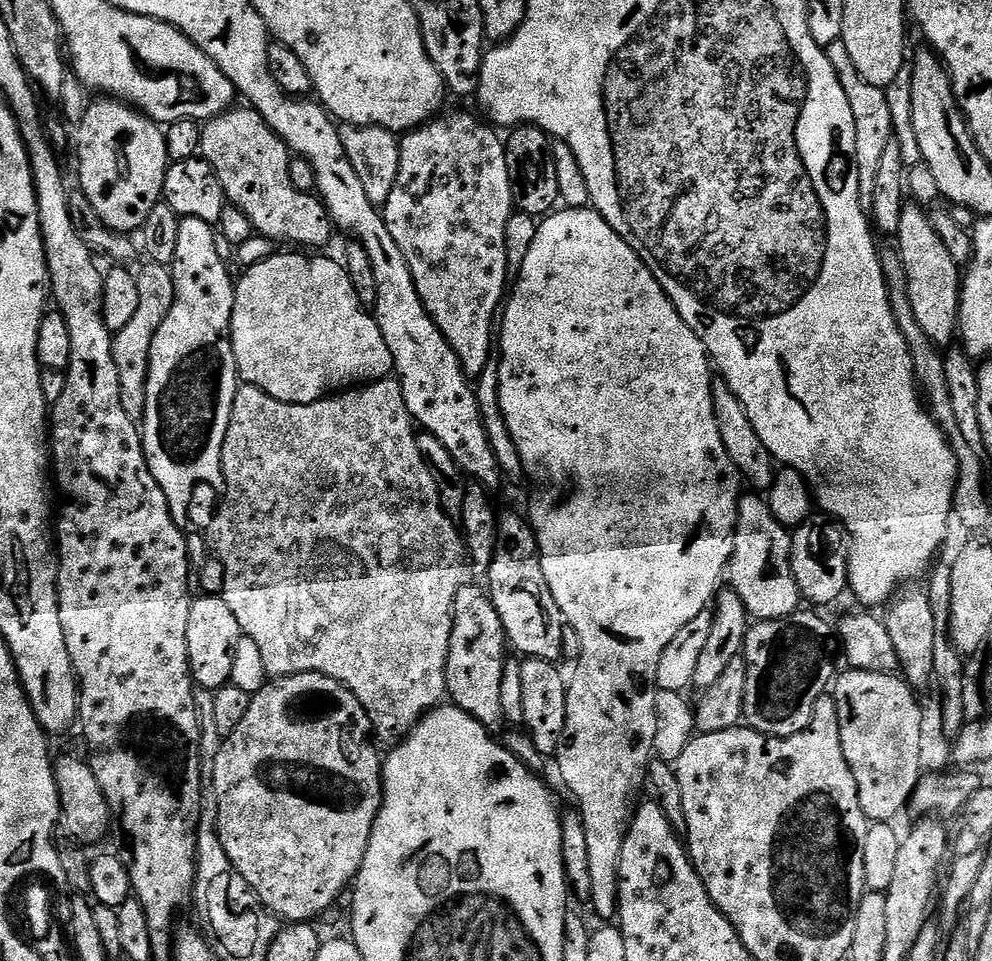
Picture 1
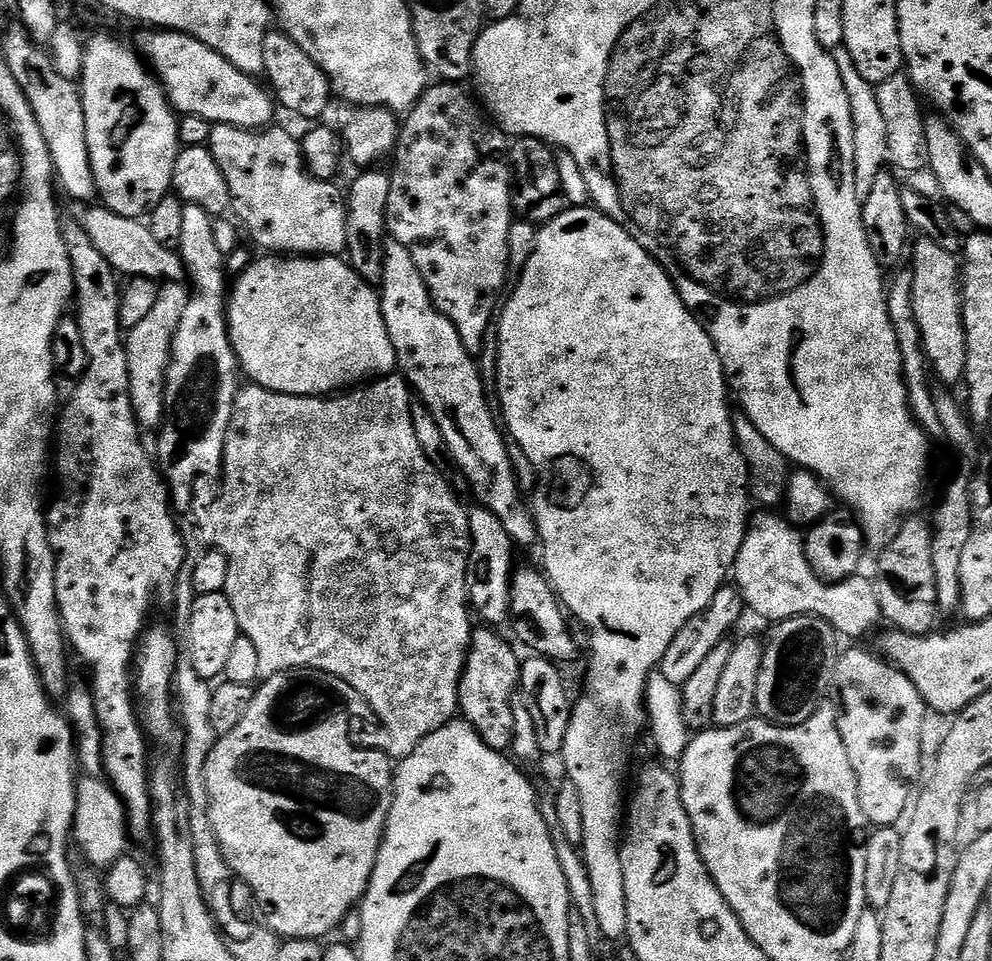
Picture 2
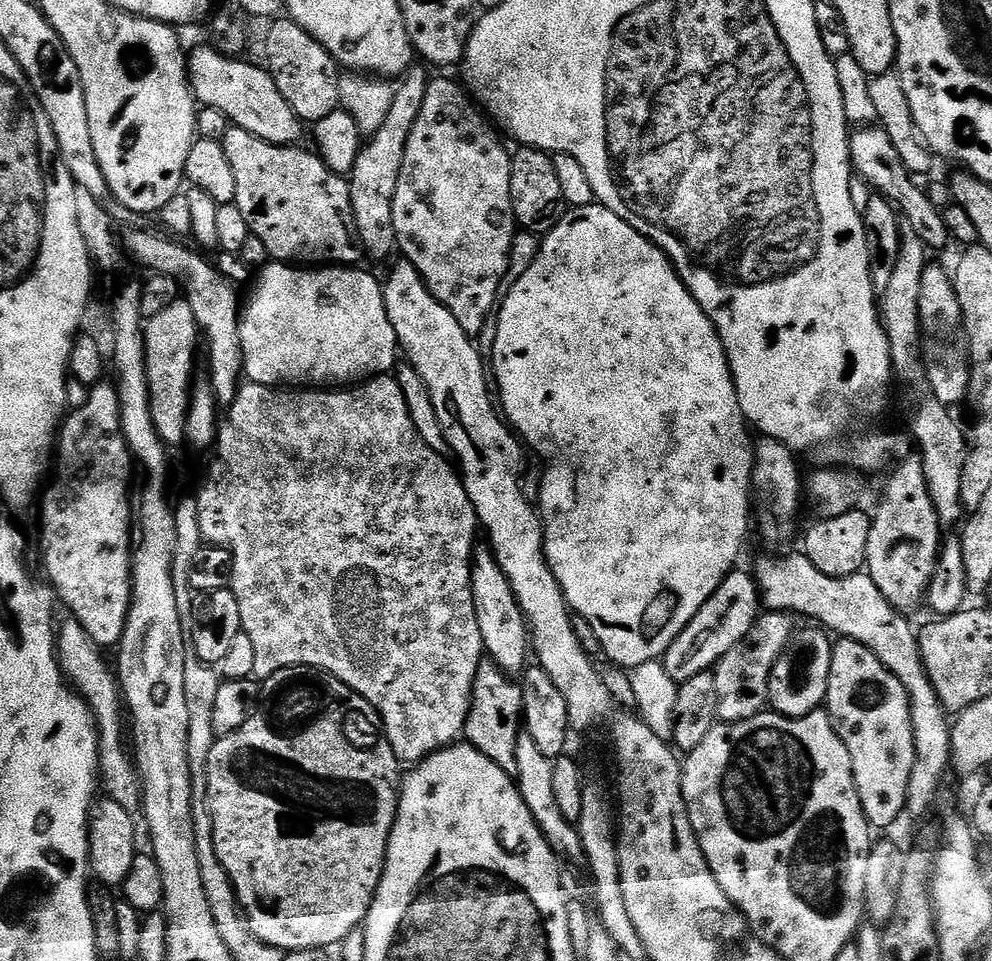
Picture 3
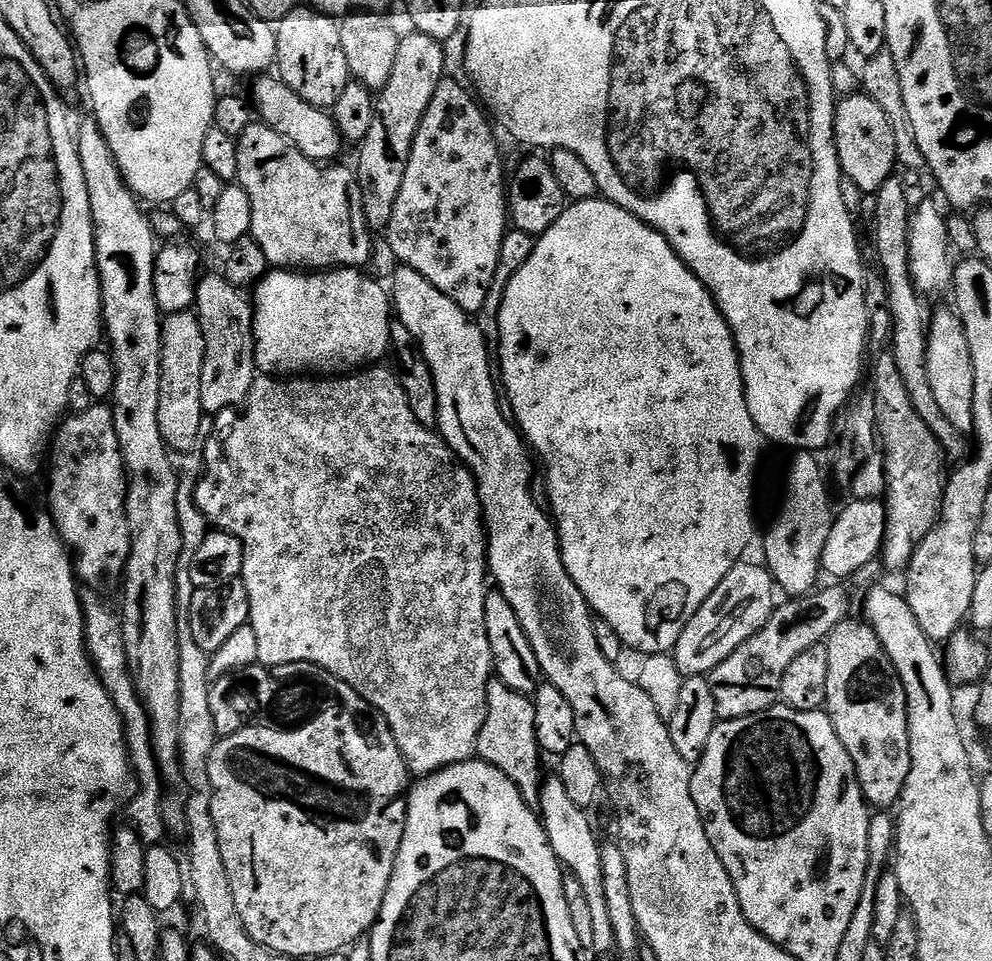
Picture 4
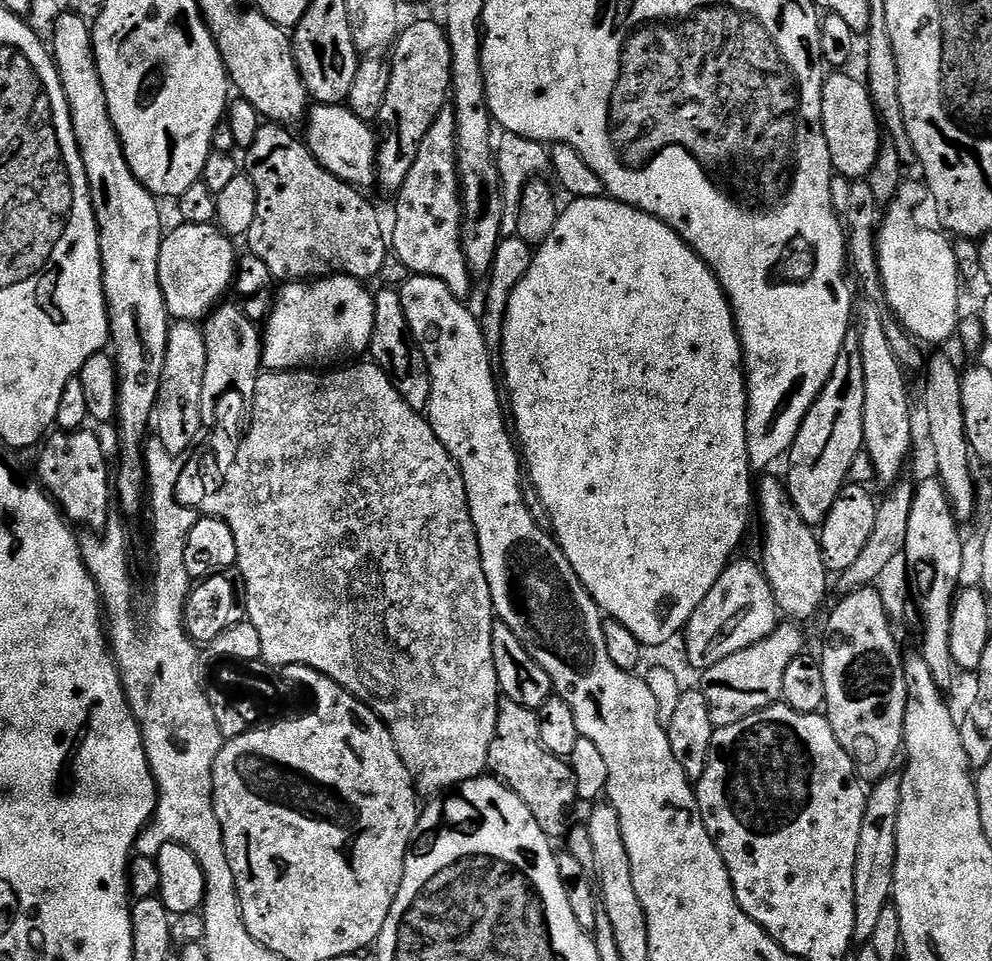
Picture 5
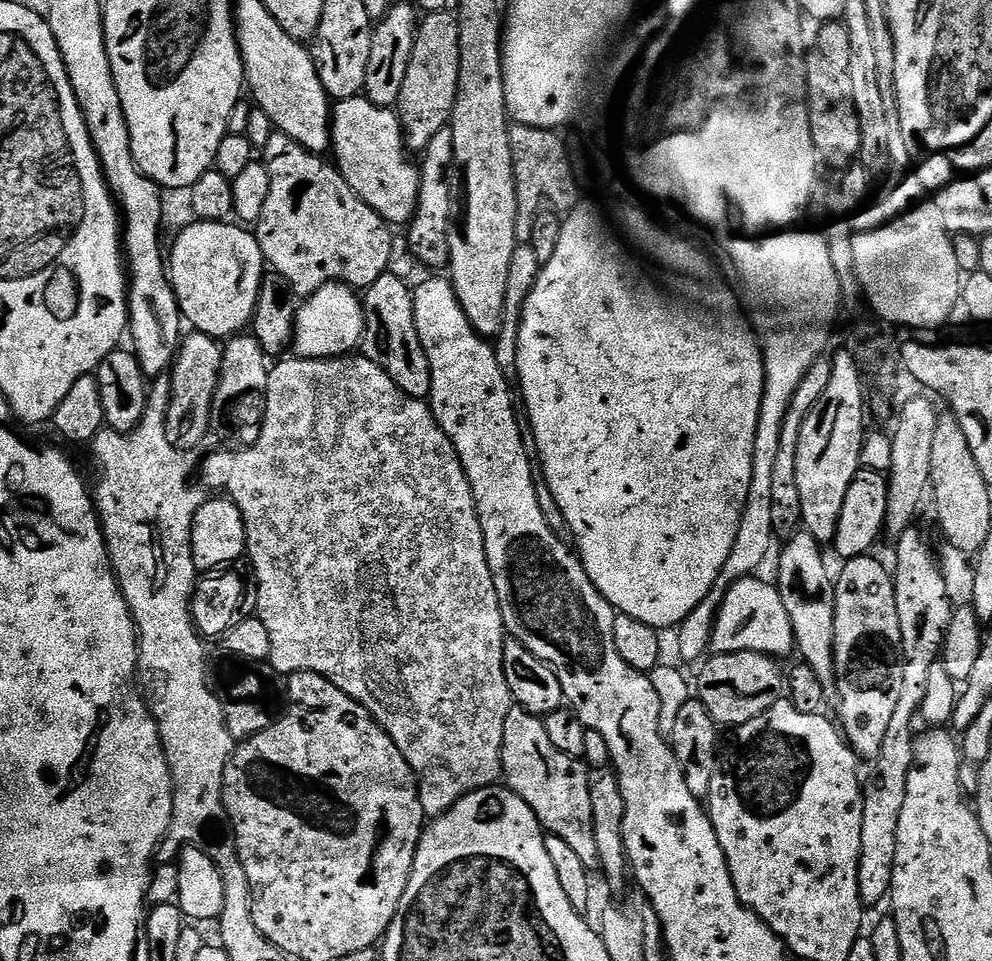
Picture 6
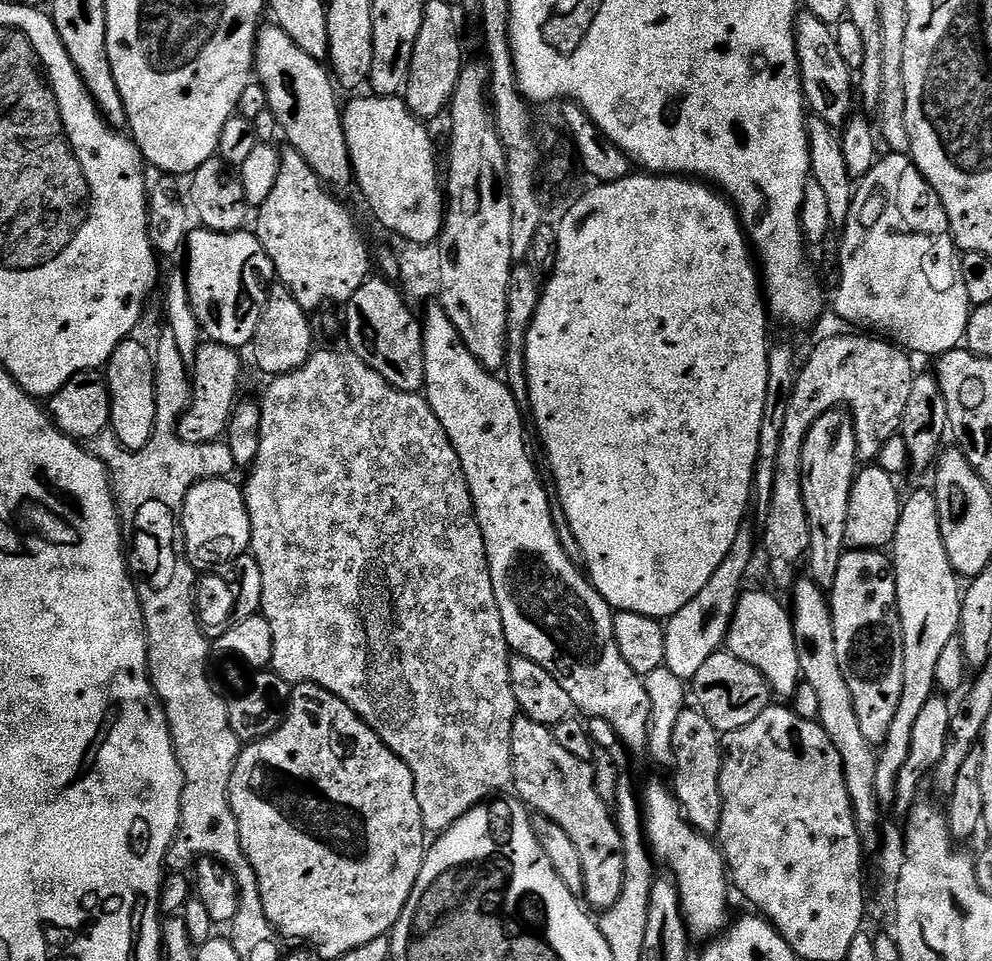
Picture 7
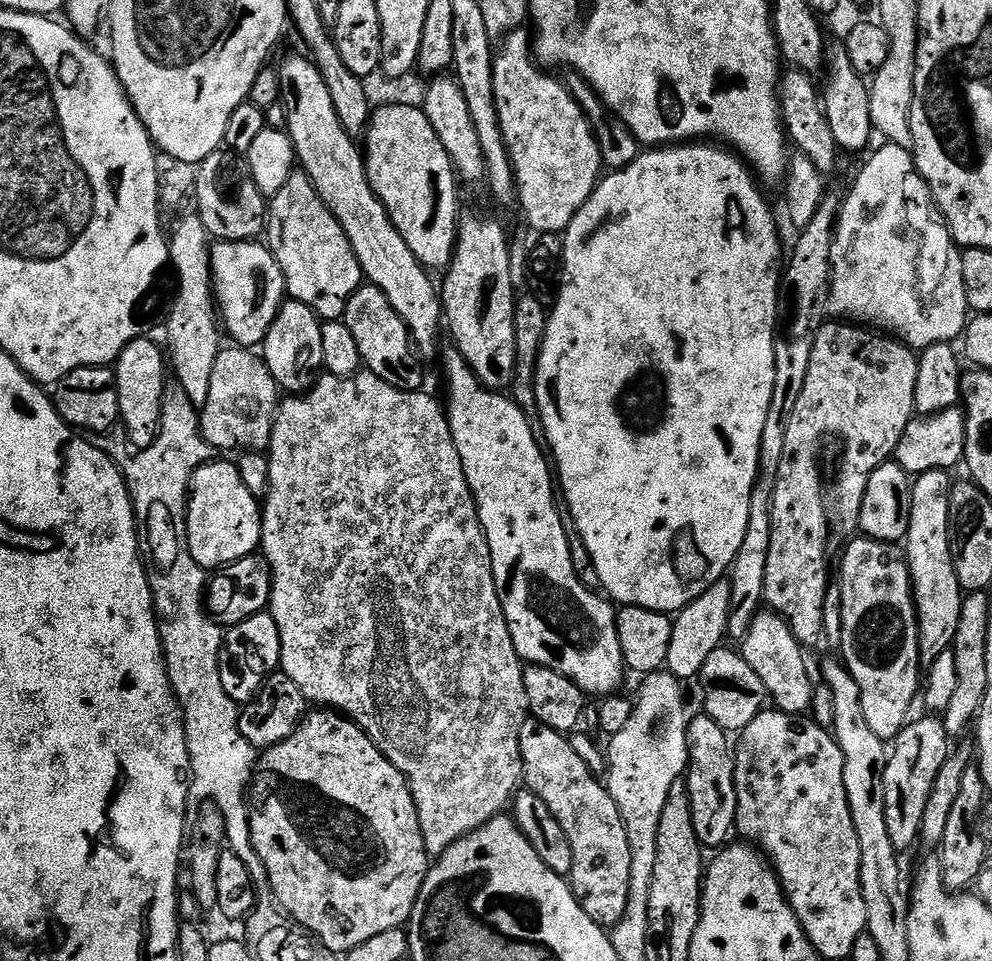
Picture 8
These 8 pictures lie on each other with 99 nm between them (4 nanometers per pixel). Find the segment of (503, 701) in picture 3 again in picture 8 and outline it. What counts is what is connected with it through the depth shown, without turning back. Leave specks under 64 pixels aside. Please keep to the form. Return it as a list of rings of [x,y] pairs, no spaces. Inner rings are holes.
[[[529,719],[522,726],[520,735],[520,761],[524,767],[523,783],[527,791],[533,792],[550,806],[550,814],[558,818],[558,826],[566,830],[566,838],[570,842],[570,850],[574,854],[570,887],[578,906],[586,910],[586,918],[590,918],[600,928],[611,930],[623,918],[626,902],[630,894],[630,844],[626,838],[626,830],[622,818],[618,814],[618,805],[610,798],[607,787],[598,781],[597,773],[592,772],[578,758],[567,735],[542,722]]]

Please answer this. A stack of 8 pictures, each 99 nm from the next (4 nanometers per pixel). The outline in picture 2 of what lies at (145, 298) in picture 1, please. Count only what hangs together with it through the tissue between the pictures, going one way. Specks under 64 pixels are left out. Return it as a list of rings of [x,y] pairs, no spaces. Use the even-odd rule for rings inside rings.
[[[161,283],[158,287],[158,299],[154,301],[154,307],[151,308],[150,314],[146,314],[146,318],[142,318],[142,322],[138,322],[138,326],[127,329],[124,349],[130,374],[128,393],[132,409],[138,418],[144,416],[144,411],[148,408],[148,400],[163,401],[174,334],[178,334],[178,322],[182,322],[182,314],[186,314],[189,295],[190,288],[187,283]]]

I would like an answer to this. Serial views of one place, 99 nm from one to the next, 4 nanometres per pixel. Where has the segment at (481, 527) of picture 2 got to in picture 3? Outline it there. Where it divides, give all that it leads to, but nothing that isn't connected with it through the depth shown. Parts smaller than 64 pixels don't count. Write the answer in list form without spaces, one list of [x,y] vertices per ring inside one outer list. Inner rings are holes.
[[[480,546],[475,549],[472,557],[472,593],[474,614],[478,614],[478,630],[482,630],[485,653],[504,672],[523,673],[530,664],[530,625],[491,547]]]

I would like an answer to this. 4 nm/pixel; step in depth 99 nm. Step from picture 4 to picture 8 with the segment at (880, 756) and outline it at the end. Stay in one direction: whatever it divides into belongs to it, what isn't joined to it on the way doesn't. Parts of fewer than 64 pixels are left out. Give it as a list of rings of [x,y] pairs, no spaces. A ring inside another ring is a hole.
[[[859,539],[849,542],[840,564],[839,655],[854,682],[858,682],[862,714],[870,730],[885,742],[892,742],[909,723],[908,711],[915,700],[917,703],[922,688],[920,631],[912,599],[912,579],[905,549],[900,544]]]

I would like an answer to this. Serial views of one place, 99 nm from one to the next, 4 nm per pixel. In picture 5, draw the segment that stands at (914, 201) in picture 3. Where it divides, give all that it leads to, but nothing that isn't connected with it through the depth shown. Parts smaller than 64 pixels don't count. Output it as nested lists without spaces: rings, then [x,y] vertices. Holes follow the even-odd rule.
[[[836,70],[825,79],[822,86],[822,130],[826,134],[826,146],[830,146],[833,173],[837,177],[845,176],[845,181],[855,182],[865,179],[874,170],[882,143],[882,125],[872,105],[867,83],[848,74]]]

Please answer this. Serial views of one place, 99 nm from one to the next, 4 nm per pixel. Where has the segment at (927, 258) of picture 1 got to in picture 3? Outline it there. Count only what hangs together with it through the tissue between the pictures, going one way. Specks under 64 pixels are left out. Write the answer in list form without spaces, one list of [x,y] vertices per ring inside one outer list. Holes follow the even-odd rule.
[[[936,262],[929,263],[922,274],[918,306],[924,365],[926,374],[930,378],[930,386],[934,386],[934,394],[938,394],[938,402],[949,406],[963,405],[968,398],[972,362],[966,343],[962,306],[956,297],[956,286],[949,269],[947,272],[946,269],[939,268]]]

